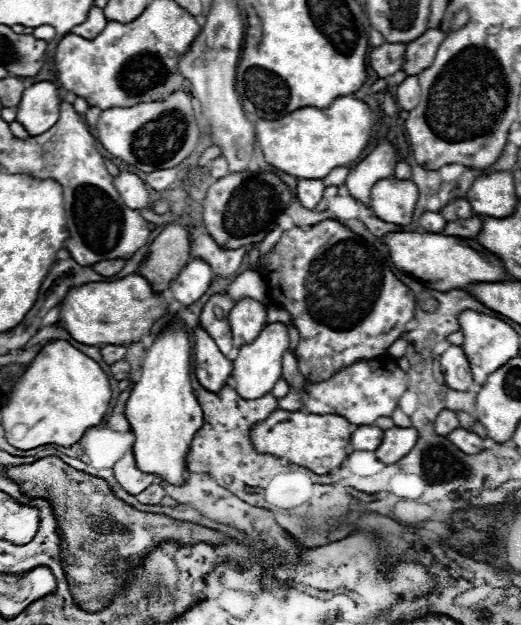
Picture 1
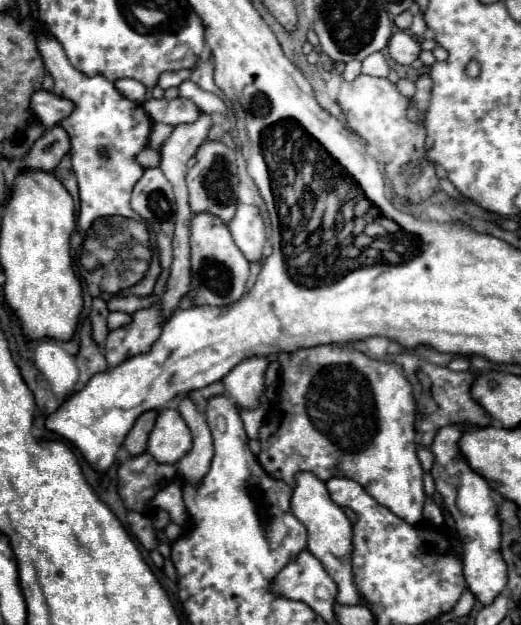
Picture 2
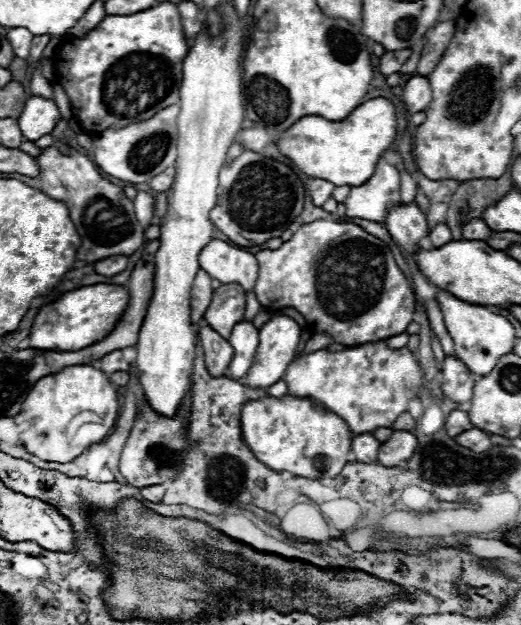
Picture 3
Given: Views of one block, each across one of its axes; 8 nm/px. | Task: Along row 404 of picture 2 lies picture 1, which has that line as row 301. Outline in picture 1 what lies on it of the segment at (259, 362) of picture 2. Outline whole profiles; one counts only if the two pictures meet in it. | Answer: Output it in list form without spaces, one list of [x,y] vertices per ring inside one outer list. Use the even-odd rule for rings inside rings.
[[[242,298],[230,310],[228,320],[234,334],[234,348],[240,348],[254,342],[266,326],[266,306],[252,298]]]

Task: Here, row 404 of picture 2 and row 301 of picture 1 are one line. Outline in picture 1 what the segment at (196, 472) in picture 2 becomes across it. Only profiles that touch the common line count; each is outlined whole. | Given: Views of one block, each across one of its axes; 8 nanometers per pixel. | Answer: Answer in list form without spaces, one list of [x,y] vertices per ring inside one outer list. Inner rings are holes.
[[[192,260],[186,264],[186,268],[180,272],[180,276],[172,282],[170,290],[172,296],[182,302],[184,306],[194,304],[202,294],[206,294],[206,290],[212,284],[212,270],[206,262],[202,260]]]

